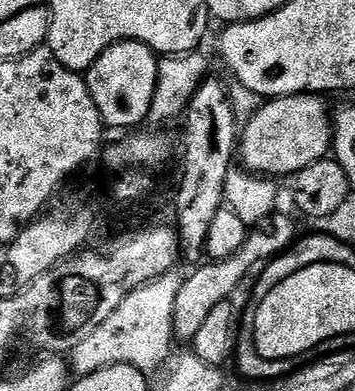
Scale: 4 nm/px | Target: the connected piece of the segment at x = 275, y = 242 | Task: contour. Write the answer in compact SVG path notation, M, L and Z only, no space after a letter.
M273 215L263 222L259 227L253 228L248 234L246 243L221 261L209 260L208 265L193 271L189 277L185 276L178 287L178 296L174 299L174 319L172 320L172 331L177 338L180 337L184 343L191 342L198 335L198 331L206 323L207 317L218 307L218 303L229 300L232 292L244 281L244 276L251 271L255 265L271 262L273 257L280 256L285 249L289 248L297 240L296 225L288 217Z

